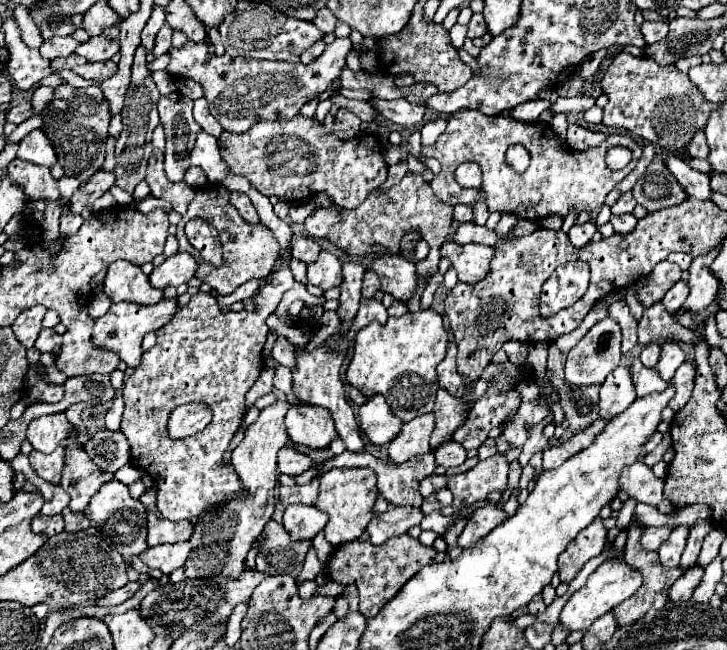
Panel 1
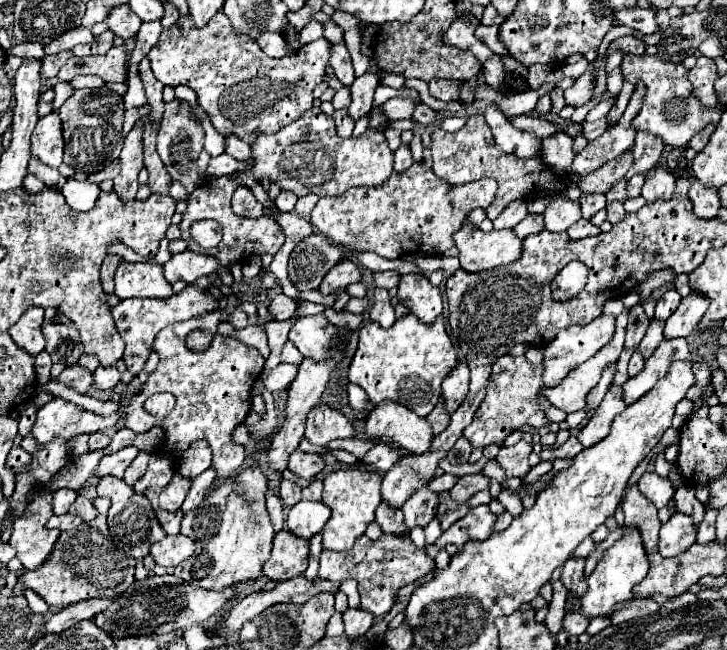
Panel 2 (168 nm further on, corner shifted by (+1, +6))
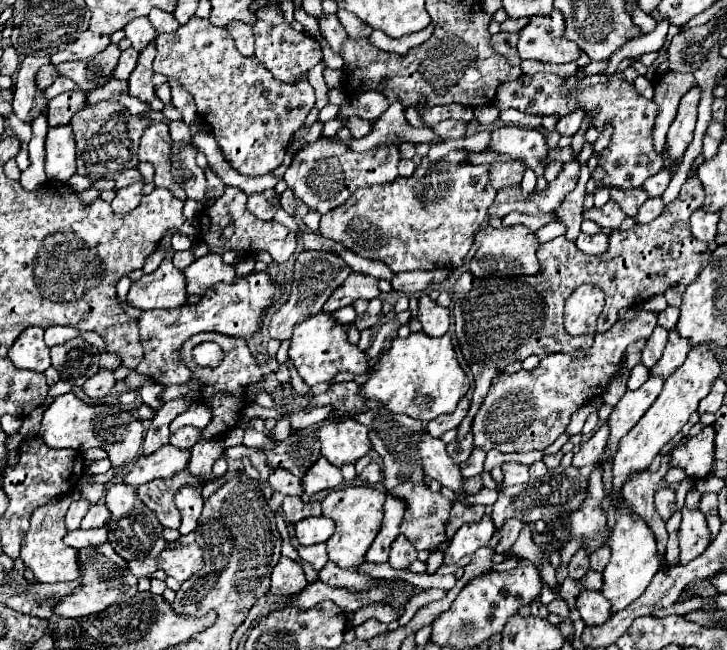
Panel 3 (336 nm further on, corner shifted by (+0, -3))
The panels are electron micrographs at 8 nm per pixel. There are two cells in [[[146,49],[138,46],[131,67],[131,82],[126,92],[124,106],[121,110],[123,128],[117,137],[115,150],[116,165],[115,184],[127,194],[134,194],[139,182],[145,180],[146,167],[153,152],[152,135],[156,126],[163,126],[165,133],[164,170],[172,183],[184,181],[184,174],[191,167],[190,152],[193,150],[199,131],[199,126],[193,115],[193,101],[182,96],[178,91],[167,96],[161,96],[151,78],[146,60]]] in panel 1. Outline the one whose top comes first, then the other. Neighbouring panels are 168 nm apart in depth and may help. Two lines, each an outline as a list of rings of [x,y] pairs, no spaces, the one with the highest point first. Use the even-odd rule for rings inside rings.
[[[142,45],[138,46],[131,67],[131,82],[121,110],[123,128],[117,137],[115,147],[116,165],[113,171],[115,172],[115,184],[131,195],[134,194],[134,189],[138,183],[145,180],[146,167],[153,152],[153,130],[160,125],[158,99],[161,95],[153,78],[151,78],[151,71],[148,69],[146,59],[146,49]]]
[[[178,91],[158,99],[158,111],[160,125],[165,133],[164,170],[168,180],[172,183],[184,181],[184,174],[191,167],[190,152],[193,150],[199,131],[199,126],[193,115],[193,101],[189,97],[182,96]]]

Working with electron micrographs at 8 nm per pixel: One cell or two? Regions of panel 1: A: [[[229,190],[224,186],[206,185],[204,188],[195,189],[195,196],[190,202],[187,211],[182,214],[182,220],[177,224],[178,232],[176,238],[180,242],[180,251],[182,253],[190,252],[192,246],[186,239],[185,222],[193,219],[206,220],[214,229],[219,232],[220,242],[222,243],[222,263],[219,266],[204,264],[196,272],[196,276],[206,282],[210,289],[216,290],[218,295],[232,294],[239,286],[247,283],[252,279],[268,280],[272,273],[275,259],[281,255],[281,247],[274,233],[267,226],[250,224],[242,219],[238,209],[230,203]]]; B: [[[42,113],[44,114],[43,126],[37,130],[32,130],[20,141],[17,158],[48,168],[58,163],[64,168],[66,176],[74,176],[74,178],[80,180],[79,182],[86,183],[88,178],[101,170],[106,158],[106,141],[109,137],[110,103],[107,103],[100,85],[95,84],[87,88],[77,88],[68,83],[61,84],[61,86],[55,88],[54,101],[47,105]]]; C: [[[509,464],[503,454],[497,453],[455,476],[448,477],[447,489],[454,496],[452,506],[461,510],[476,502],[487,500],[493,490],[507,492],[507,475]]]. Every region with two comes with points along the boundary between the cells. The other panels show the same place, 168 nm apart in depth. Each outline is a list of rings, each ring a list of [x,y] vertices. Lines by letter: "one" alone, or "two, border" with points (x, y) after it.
A: one
B: two, border (41, 128), (55, 151), (58, 162)
C: one

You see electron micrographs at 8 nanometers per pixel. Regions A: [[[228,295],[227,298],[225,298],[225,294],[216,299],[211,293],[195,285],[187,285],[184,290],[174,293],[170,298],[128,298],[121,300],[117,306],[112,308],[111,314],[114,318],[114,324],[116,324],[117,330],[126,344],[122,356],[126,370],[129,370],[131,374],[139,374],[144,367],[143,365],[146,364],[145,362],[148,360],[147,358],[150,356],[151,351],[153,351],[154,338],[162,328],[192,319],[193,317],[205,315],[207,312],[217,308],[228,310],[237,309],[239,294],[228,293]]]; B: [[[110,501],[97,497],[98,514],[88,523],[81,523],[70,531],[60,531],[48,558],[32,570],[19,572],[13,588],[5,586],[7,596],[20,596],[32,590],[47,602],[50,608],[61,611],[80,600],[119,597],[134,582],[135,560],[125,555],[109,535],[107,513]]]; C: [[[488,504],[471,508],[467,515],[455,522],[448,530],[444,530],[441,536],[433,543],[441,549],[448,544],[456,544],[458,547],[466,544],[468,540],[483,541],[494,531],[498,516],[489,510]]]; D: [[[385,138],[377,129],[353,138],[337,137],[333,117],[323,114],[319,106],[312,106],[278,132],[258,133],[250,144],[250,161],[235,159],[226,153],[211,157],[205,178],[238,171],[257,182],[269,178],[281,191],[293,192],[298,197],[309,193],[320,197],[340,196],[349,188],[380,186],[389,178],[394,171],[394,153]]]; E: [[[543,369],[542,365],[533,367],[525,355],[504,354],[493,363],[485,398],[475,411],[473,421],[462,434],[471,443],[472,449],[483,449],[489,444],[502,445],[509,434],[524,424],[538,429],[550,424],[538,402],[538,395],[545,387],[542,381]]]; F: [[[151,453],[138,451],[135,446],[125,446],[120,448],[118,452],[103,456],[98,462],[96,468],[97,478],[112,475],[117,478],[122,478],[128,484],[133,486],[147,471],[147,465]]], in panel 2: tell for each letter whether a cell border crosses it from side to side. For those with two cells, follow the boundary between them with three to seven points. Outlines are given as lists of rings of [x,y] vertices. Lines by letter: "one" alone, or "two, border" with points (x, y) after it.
A: one
B: one
C: one
D: one
E: one
F: two, border (138, 451), (124, 470), (122, 478)

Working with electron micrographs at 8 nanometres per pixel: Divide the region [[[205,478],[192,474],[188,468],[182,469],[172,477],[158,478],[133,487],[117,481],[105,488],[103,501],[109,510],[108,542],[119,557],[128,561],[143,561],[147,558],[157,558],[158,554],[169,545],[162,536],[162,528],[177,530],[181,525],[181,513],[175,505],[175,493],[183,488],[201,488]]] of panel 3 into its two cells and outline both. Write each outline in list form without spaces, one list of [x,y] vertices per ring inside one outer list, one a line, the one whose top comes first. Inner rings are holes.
[[[188,468],[172,477],[158,478],[139,485],[138,497],[148,509],[153,511],[163,527],[177,530],[181,525],[181,513],[175,505],[175,493],[183,488],[201,488],[205,478],[192,474]]]
[[[118,480],[112,486],[105,488],[103,501],[110,514],[107,526],[108,542],[119,557],[127,562],[157,558],[158,554],[169,545],[162,536],[162,524],[158,522],[153,511],[139,499],[137,487]]]

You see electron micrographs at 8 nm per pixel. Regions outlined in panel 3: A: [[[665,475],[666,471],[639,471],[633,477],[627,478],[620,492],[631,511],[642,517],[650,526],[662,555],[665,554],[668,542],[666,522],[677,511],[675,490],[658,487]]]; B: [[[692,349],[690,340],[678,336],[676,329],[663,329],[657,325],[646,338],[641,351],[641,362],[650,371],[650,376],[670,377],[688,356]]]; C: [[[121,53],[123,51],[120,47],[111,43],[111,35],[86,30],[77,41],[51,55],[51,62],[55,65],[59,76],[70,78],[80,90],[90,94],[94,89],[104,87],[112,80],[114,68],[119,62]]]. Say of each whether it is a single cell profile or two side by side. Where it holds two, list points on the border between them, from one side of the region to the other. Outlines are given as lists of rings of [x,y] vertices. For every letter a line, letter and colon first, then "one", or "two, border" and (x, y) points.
A: two, border (659, 489), (654, 494), (653, 504), (665, 522)
B: two, border (669, 332), (660, 358), (649, 370)
C: two, border (111, 44), (108, 44), (90, 57), (60, 62), (55, 66)

